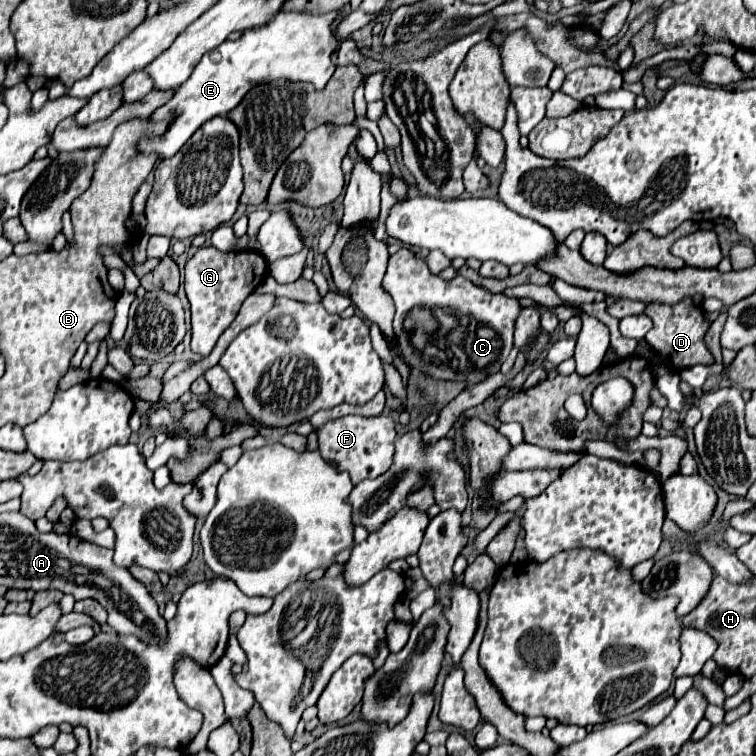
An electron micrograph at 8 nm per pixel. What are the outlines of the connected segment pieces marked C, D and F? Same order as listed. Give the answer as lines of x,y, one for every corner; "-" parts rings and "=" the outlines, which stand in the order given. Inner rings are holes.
404,247
390,257
382,287
394,299
394,333
400,351
412,369
420,369
434,379
464,381
468,385
474,385
480,379
494,375
494,371
500,371
500,365
508,357
514,343
514,323
518,313
522,311
518,299
508,299
506,295
492,295
490,291
474,285
466,277
444,281
436,275
430,275
426,263
416,255
410,255
410,249
=
684,297
674,305
650,301
646,303
644,313
654,321
654,327
646,333
646,343
658,353
660,361
668,365
674,373
686,367
692,367
692,365
712,365
714,363
714,357
704,343
704,335
710,327
710,321
706,321
704,309
698,307
690,297
=
390,415
380,417
342,417
328,421
318,429
320,453
328,463
334,463
350,473
350,481
358,485
364,479
376,479
386,473
392,465
394,457
394,441
396,441
396,423

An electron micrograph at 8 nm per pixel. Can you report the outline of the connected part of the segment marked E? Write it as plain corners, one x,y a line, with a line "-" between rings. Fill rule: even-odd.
280,11
272,23
256,29
246,29
240,39
224,41
214,51
206,53
202,61
196,65
194,73
182,83
174,97
154,111
152,119
164,119
176,115
174,123
168,127
164,137
144,139
140,143
142,153
158,153
162,159
172,157
180,147
200,129
202,123
216,115
226,115
232,111
242,97
258,83
268,83
274,79
286,81
306,81
312,83
316,89
324,89
326,81
332,77
336,65
332,63
332,55
338,51
340,41
332,33
332,25
338,17
338,11
312,15
312,13
294,13
294,11

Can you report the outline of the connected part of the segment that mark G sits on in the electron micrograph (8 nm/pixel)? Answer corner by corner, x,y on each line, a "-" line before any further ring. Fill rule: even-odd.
200,247
198,253
188,259
184,269
184,287
192,307
192,351
200,357
208,357
218,337
236,319
244,299
268,277
268,265
256,251
222,253
214,247

